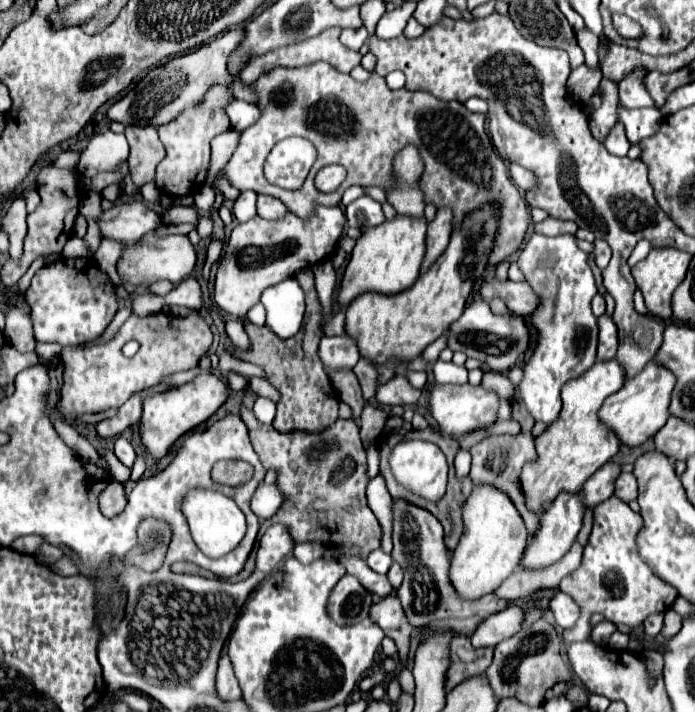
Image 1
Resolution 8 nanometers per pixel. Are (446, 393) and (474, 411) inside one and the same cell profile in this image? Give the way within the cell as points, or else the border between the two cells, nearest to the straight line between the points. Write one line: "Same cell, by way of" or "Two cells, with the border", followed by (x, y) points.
Same cell, by way of (456, 408)

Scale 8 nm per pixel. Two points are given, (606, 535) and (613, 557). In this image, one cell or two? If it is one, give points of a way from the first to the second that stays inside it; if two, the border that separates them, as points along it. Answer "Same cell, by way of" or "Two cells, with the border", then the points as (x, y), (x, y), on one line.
Same cell, by way of (610, 546)

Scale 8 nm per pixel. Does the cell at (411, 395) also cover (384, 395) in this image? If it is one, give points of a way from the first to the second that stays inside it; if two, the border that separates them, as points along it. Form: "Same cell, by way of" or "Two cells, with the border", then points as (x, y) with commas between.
Same cell, by way of (393, 388)

